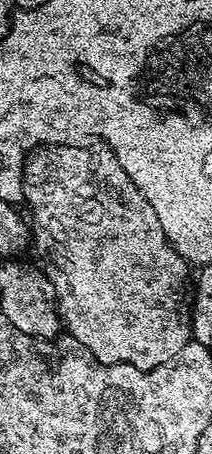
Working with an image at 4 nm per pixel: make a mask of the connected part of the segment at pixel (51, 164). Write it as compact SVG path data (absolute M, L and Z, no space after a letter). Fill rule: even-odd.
M41 144L36 147L35 150L29 153L28 157L24 159L24 197L23 201L28 202L28 206L32 209L32 218L30 214L30 230L34 235L34 246L38 249L44 250L44 254L48 257L48 263L43 263L42 269L45 274L48 275L50 284L54 284L54 292L56 293L56 304L60 312L61 323L66 327L67 333L71 337L76 338L85 346L92 355L98 360L102 360L106 364L130 364L134 368L139 370L153 370L159 366L165 366L167 362L179 359L184 353L186 344L192 338L192 308L193 299L190 297L190 280L188 284L188 270L190 271L189 263L185 262L182 255L172 246L171 240L166 236L166 232L162 232L162 224L158 224L158 212L154 212L154 208L150 208L150 204L146 200L146 196L142 196L142 192L138 192L138 188L130 180L130 176L126 176L126 172L122 168L122 164L118 164L118 160L114 156L114 152L108 149L107 145L96 144L100 146L75 146L75 144L69 144L66 146L50 146L47 144Z

